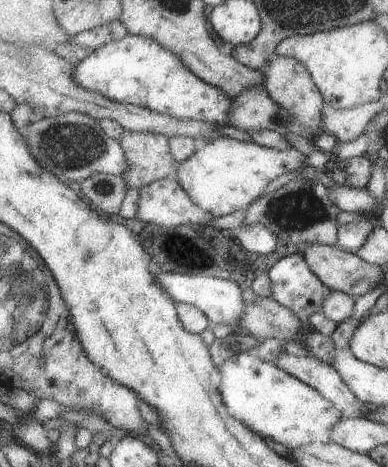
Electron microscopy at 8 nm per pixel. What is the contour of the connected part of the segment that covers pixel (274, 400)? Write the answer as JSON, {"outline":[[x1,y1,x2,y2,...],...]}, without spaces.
{"outline":[[252,352,236,354,220,368,220,394,234,418,264,438,272,438,290,450,315,443,332,443,332,428,344,420,344,414,316,388,296,376,263,361]]}

